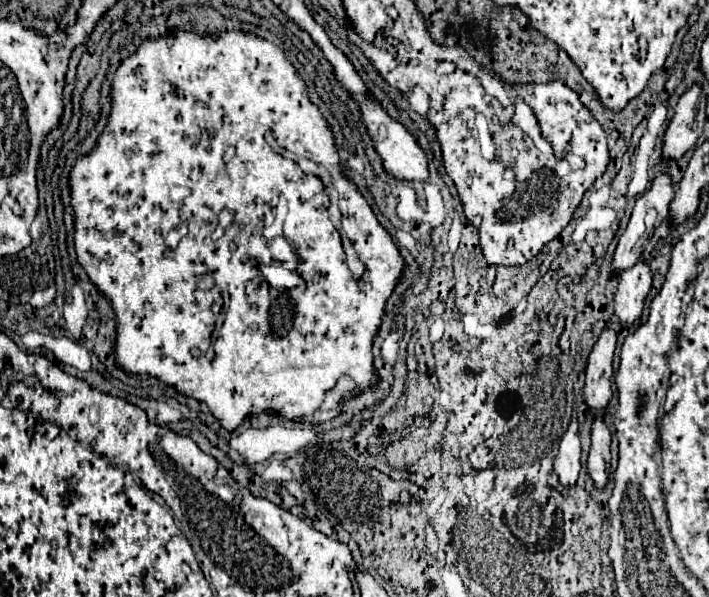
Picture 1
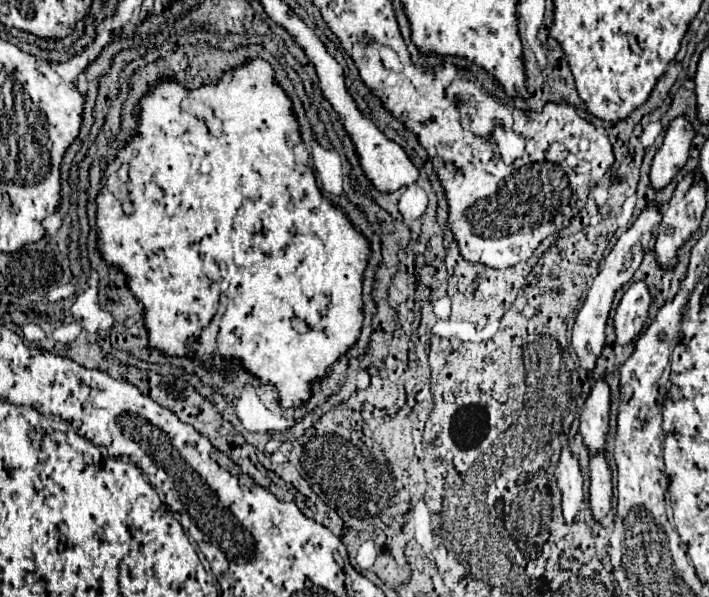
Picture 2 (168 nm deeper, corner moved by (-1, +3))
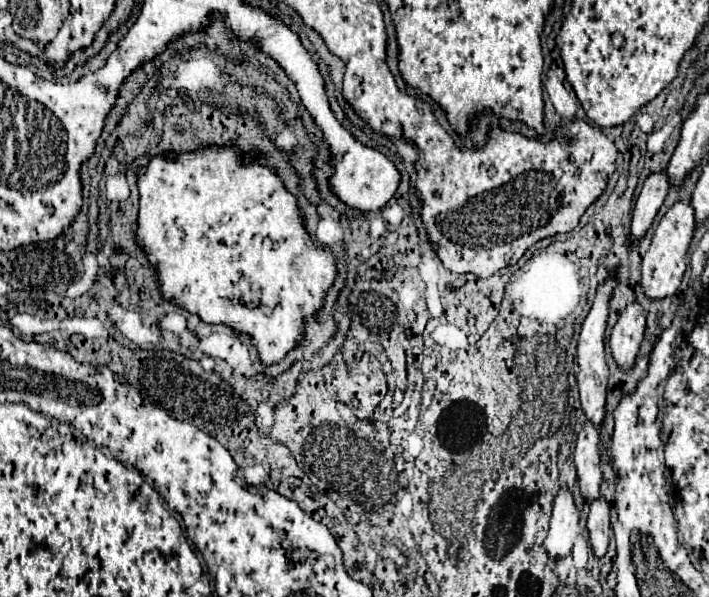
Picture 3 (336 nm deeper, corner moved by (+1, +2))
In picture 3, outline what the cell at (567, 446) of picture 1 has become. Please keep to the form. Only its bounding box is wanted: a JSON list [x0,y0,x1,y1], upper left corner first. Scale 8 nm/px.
[544,491,580,561]

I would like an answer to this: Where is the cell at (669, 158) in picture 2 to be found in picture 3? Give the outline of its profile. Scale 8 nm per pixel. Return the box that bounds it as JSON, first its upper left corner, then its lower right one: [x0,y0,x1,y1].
[628,171,670,245]

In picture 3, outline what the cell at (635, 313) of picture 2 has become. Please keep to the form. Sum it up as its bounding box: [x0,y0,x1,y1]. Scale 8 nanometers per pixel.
[610,303,646,371]

